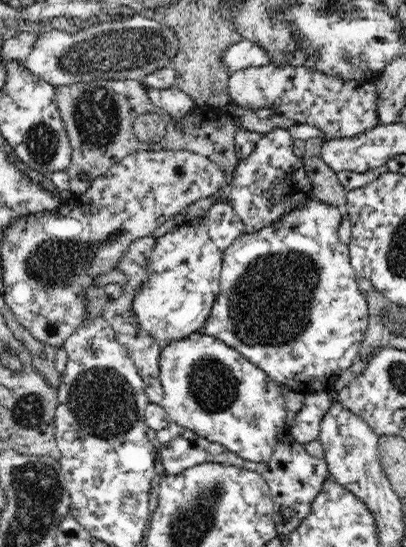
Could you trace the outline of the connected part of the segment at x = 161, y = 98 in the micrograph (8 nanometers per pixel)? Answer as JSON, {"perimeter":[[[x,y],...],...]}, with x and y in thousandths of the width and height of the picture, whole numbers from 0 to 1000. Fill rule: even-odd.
{"perimeter":[[[367,159],[360,165],[374,192],[399,197],[406,207],[416,207],[426,214],[453,214],[485,194],[480,181],[438,159],[414,163]]]}

